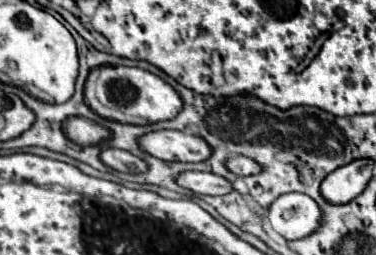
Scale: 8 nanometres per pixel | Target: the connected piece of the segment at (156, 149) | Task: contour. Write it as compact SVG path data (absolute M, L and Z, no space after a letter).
M159 130L145 134L139 146L155 158L175 162L203 162L211 156L213 148L201 136L189 136L179 130Z

